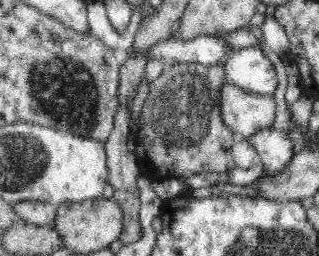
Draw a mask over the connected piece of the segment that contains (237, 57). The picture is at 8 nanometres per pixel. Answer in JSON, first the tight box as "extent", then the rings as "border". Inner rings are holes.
{"extent":[224,47,278,95],"border":[[[262,47],[234,49],[226,61],[224,72],[228,80],[247,92],[273,95],[278,87],[274,65],[264,55]]]}

